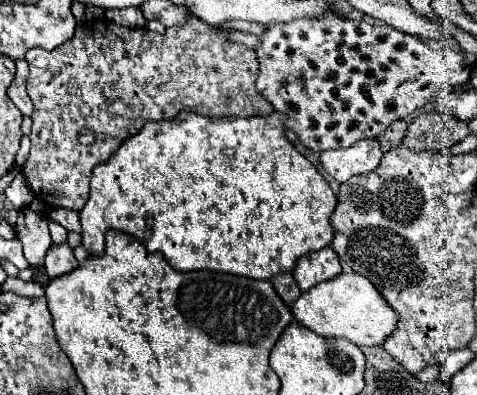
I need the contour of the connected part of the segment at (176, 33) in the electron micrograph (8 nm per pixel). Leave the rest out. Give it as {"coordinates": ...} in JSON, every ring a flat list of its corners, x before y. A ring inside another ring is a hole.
{"coordinates":[[98,19,98,21,90,21,90,25,78,25,76,33,70,41,62,43,60,47,56,47,54,51,46,51,46,49,30,49,26,53,26,61,30,65,30,75,28,75,28,95,36,107,34,115,32,115,32,133,30,133,30,141,32,141,32,151,28,161,22,167,22,173,30,185,30,189,34,191,36,199,44,201,46,205,54,205,54,207,70,207,80,211,84,207,84,203,88,201,88,185,90,185,90,175,92,175,92,167,106,163,110,159,110,155,132,135,136,135,148,121,164,121,164,119,174,119,182,109,206,115,206,117,222,117,222,115,236,115,236,117,254,117,254,115,270,115,274,109,270,107,270,103,266,103,266,99,262,99,256,91,254,91,254,79,258,75,258,59,254,59,252,49,240,45,240,43,232,43,228,41,228,31,224,33,214,33,214,27,200,21,200,19,192,19,190,23,186,23,186,27,170,27,166,29,164,35,152,33,146,27,122,27,116,25,112,21,106,19],[84,127,90,127,96,133,94,143,90,145,82,145,80,143,80,133]]}

